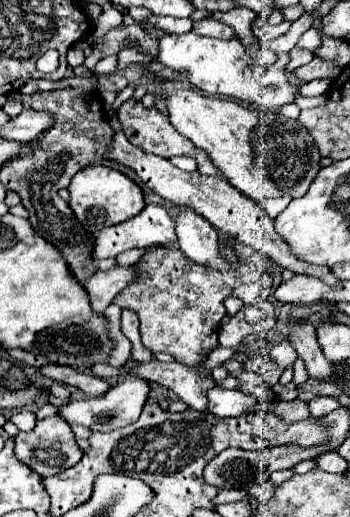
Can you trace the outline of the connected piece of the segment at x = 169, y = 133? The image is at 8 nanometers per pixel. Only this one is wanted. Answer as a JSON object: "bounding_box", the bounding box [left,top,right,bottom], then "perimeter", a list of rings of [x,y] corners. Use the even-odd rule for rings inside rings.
{"bounding_box":[118,97,222,177],"perimeter":[[[132,97],[132,99],[128,99],[128,101],[118,109],[118,121],[120,121],[120,125],[122,125],[122,131],[124,131],[126,139],[128,139],[132,145],[140,147],[142,151],[154,153],[154,155],[164,157],[164,159],[170,159],[170,157],[176,157],[176,155],[190,155],[190,157],[196,159],[200,173],[204,173],[204,175],[214,175],[214,177],[216,177],[216,175],[222,175],[222,173],[212,165],[212,161],[208,161],[208,155],[206,155],[204,151],[196,149],[186,137],[182,137],[182,135],[170,125],[168,115],[160,113],[156,107],[146,109],[146,107],[142,105],[142,101],[136,101],[136,99]]]}

